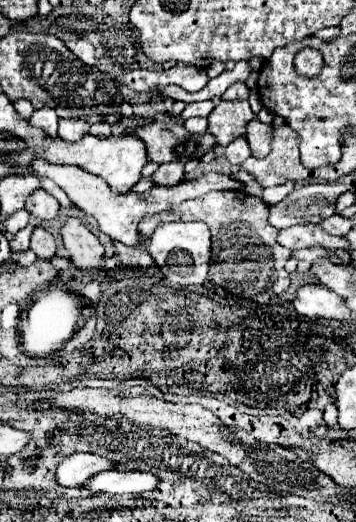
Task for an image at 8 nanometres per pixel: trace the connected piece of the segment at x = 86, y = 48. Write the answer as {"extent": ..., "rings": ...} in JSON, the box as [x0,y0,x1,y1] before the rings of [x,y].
{"extent":[66,40,96,66],"rings":[[[74,40],[74,42],[66,42],[66,46],[88,66],[96,64],[96,56],[94,56],[94,46],[86,40]]]}

